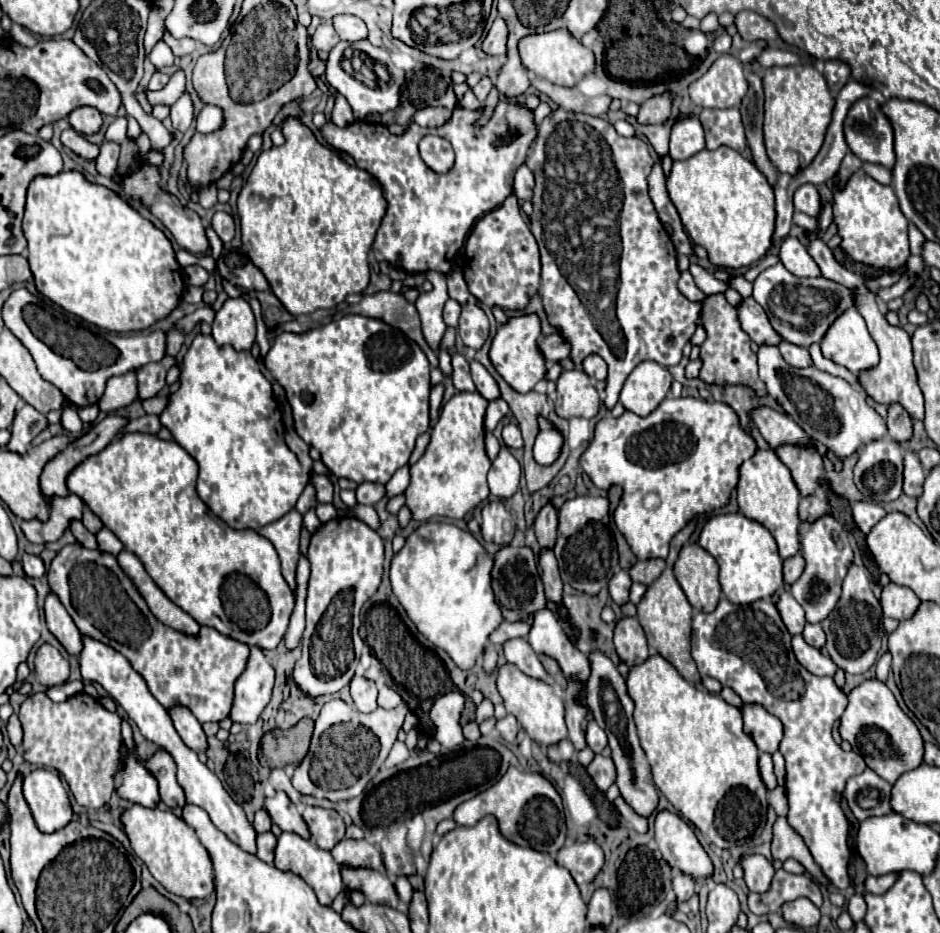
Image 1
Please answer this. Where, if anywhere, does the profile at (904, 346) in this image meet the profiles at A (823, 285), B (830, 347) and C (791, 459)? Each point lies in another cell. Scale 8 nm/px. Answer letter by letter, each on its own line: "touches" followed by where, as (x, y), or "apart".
A: touches (842, 285)
B: touches (872, 339)
C: apart

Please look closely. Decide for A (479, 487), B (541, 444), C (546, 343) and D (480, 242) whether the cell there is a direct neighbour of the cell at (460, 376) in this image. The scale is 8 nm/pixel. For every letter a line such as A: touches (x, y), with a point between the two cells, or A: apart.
A: touches (467, 391)
B: apart
C: apart
D: apart

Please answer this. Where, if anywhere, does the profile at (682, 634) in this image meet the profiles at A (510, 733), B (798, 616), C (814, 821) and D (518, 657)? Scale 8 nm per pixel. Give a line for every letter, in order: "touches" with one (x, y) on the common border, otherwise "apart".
A: apart
B: apart
C: touches (690, 638)
D: apart

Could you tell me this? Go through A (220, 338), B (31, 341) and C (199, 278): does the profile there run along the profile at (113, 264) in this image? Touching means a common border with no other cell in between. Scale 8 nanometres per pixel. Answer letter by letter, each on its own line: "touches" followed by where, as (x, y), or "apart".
A: apart
B: touches (93, 323)
C: touches (183, 277)

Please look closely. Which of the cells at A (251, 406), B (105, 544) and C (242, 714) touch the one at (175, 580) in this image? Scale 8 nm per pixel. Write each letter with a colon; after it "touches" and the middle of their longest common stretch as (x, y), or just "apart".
A: touches (202, 499)
B: touches (115, 535)
C: touches (258, 647)

